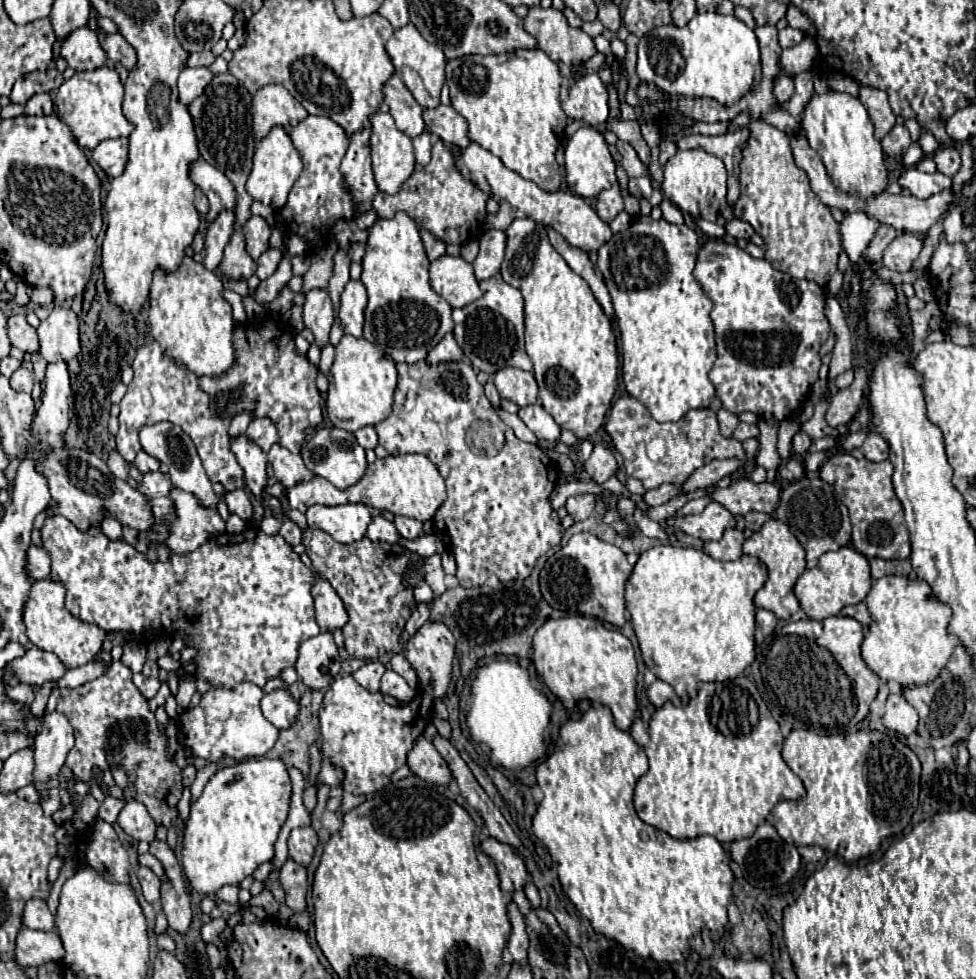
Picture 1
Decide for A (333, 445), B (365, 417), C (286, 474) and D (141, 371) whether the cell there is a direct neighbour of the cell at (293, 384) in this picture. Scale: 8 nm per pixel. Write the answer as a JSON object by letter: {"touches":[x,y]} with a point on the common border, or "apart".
{"A":{"touches":[302,445]},"B":{"touches":[323,408]},"C":{"touches":[288,449]},"D":{"touches":[203,390]}}

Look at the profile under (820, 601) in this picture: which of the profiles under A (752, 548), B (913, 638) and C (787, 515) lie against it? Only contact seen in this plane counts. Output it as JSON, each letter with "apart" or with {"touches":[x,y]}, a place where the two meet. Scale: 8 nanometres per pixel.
{"A":{"touches":[795,592]},"B":{"touches":[869,590]},"C":{"touches":[828,551]}}

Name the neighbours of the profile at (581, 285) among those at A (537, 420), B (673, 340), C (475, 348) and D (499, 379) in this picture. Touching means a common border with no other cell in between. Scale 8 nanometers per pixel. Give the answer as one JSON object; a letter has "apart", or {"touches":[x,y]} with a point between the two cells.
{"A":{"touches":[549,415]},"B":{"touches":[619,350]},"C":{"touches":[519,291]},"D":{"touches":[536,384]}}

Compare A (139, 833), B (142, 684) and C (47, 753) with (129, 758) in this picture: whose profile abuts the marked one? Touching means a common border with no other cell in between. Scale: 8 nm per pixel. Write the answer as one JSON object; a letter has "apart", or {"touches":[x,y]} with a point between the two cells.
{"A":{"touches":[147,810]},"B":{"touches":[137,688]},"C":{"touches":[65,717]}}

